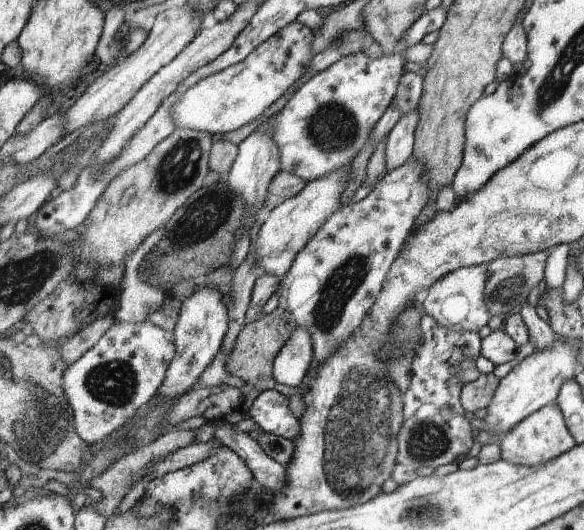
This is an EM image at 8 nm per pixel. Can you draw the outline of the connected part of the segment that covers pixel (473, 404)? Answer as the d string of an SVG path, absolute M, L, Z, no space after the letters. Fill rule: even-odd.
M493 371L482 374L477 380L467 383L462 388L462 405L468 414L477 412L479 408L488 408L492 403L495 390L501 380Z

